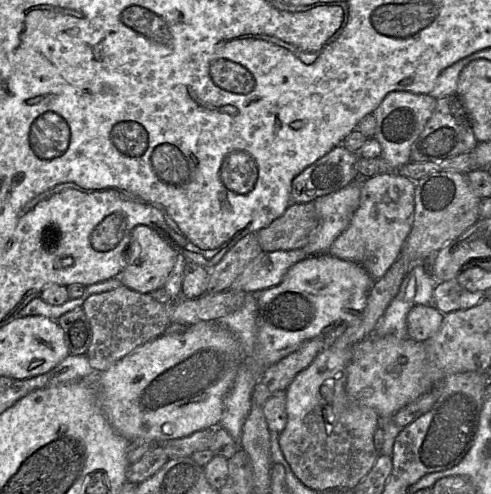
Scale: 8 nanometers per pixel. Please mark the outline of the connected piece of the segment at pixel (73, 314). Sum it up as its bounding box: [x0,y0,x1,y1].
[57,307,92,355]

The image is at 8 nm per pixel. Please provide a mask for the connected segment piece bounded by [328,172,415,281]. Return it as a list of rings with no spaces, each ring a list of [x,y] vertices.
[[[397,172],[361,178],[359,207],[348,228],[333,242],[329,253],[364,267],[376,281],[399,257],[414,220],[415,181]]]

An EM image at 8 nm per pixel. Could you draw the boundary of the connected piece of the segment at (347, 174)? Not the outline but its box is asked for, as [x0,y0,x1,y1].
[291,145,358,203]

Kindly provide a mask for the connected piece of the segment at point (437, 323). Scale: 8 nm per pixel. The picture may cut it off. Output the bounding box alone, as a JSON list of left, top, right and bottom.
[407,304,444,341]

